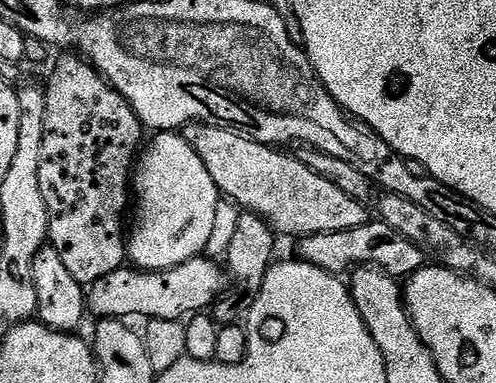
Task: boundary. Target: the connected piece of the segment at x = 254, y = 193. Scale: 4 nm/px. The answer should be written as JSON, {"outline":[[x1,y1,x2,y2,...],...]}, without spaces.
{"outline":[[192,124,183,127,181,133,193,148,193,152,201,156,201,164,205,164,209,176,213,176,213,184,217,184,220,195,244,211,265,219,271,229,280,235,292,234,292,239,298,240,308,238,311,234,345,232,349,228,364,226,369,220,368,207,364,203,353,200,353,196,345,196,345,192,341,192,337,184,329,184,325,176,317,176,317,172,309,169,298,157,290,158,282,149,255,142,248,135,238,134,235,130,226,130,220,126]]}

